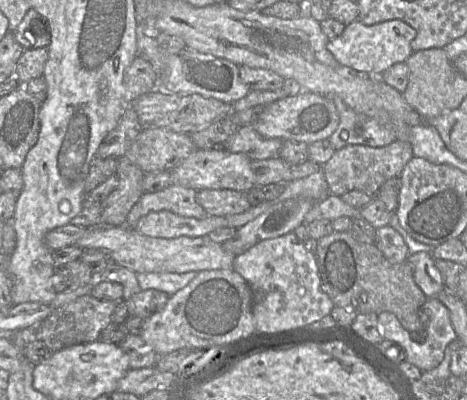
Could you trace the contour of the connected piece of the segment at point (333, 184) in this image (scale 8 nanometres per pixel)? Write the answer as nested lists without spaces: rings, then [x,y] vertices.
[[[396,140],[383,147],[348,145],[335,151],[328,162],[322,166],[322,170],[331,195],[341,197],[352,190],[359,190],[375,197],[378,189],[387,180],[400,177],[405,165],[413,156],[412,144],[406,140]]]

